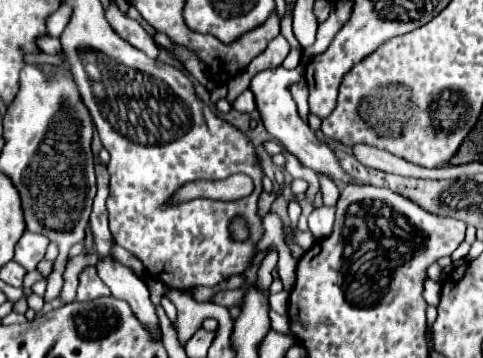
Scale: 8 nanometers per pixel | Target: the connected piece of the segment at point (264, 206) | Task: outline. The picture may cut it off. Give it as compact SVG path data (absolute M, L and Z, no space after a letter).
M263 190L263 192L261 192L258 202L258 214L261 218L263 218L271 210L272 203L278 195L279 194L275 191L268 193Z

